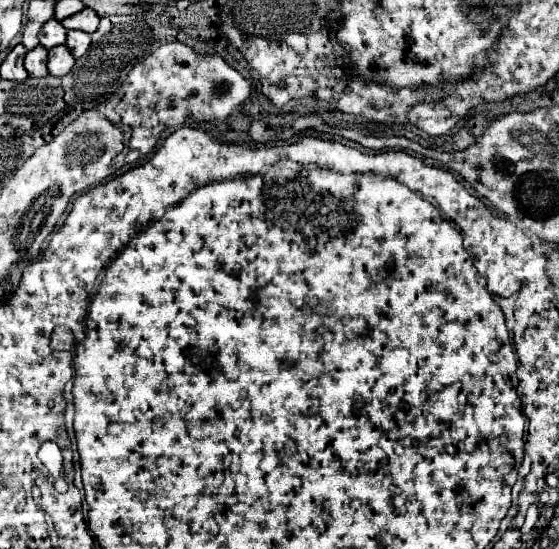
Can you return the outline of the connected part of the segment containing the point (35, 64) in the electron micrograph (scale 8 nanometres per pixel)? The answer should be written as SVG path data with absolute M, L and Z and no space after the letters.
M36 46L34 50L30 50L24 58L24 64L26 64L26 70L30 76L34 78L42 78L42 76L48 76L48 68L46 68L46 62L48 62L48 50L44 46Z

